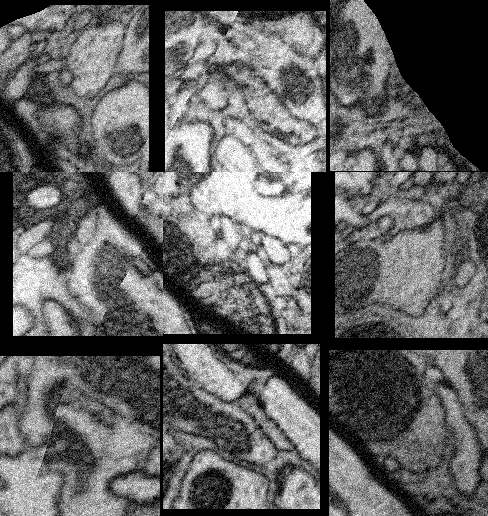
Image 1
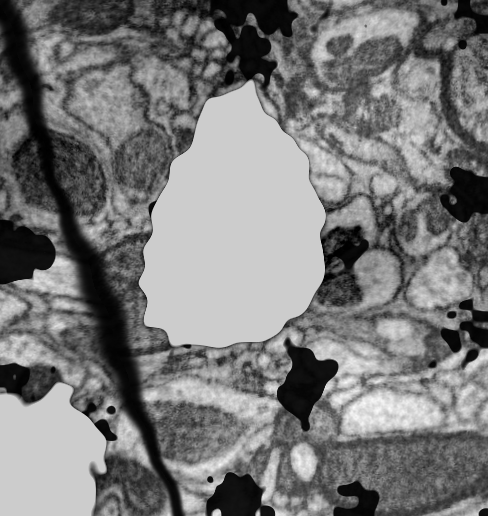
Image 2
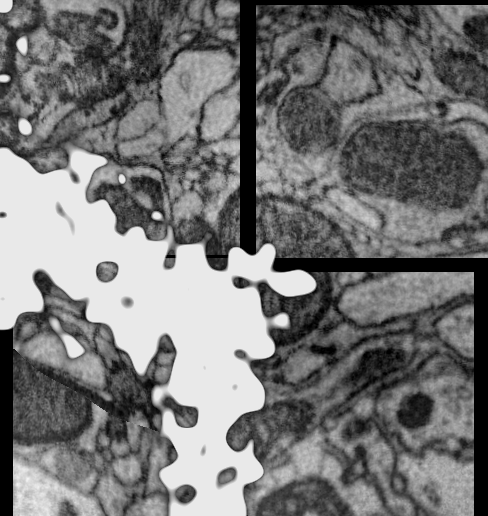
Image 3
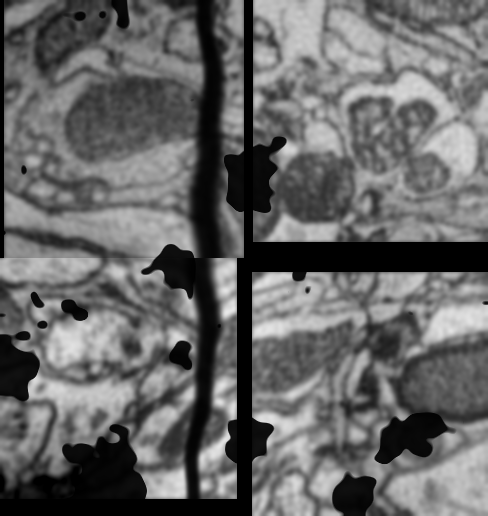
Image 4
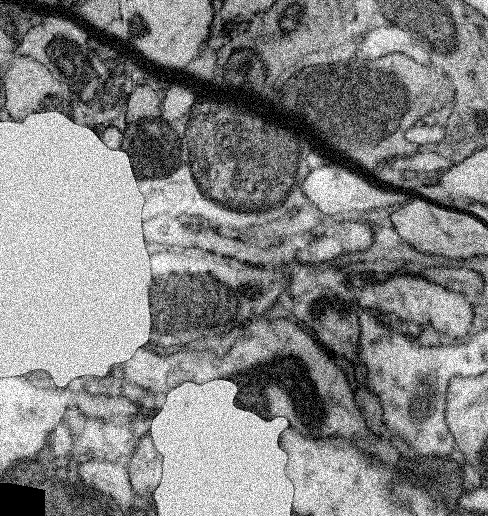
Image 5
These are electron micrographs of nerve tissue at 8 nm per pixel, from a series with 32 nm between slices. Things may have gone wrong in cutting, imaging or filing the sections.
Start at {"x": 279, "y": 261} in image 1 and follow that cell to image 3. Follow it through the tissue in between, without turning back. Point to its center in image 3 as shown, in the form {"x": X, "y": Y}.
{"x": 230, "y": 148}

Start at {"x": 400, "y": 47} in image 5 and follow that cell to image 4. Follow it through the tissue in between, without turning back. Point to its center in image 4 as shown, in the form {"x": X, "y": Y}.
{"x": 101, "y": 61}

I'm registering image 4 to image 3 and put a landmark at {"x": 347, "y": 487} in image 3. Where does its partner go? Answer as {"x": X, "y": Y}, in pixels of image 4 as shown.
{"x": 177, "y": 410}

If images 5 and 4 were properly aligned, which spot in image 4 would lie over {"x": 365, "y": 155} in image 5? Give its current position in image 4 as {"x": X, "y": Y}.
{"x": 109, "y": 165}

